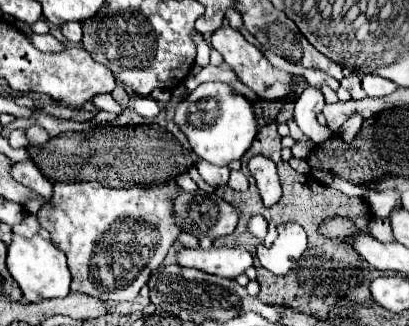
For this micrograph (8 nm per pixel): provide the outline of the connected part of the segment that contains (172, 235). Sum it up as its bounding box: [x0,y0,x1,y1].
[37,181,181,301]

